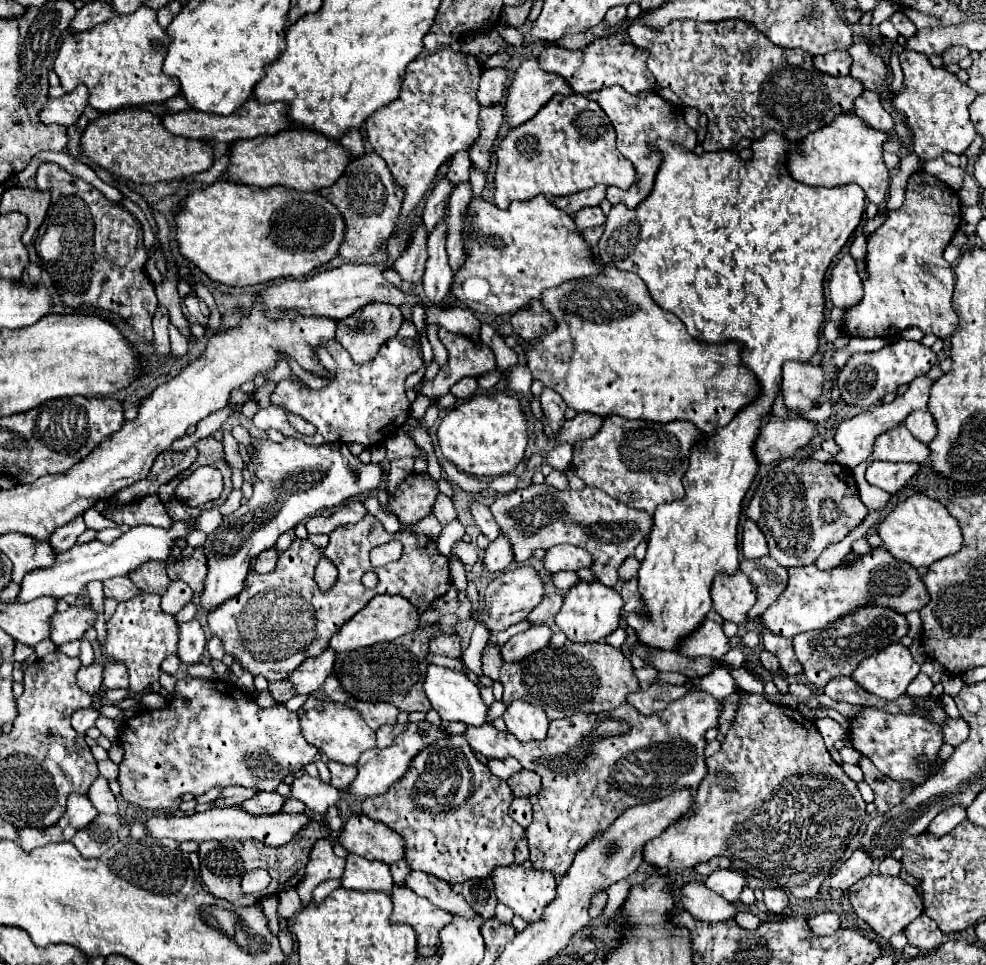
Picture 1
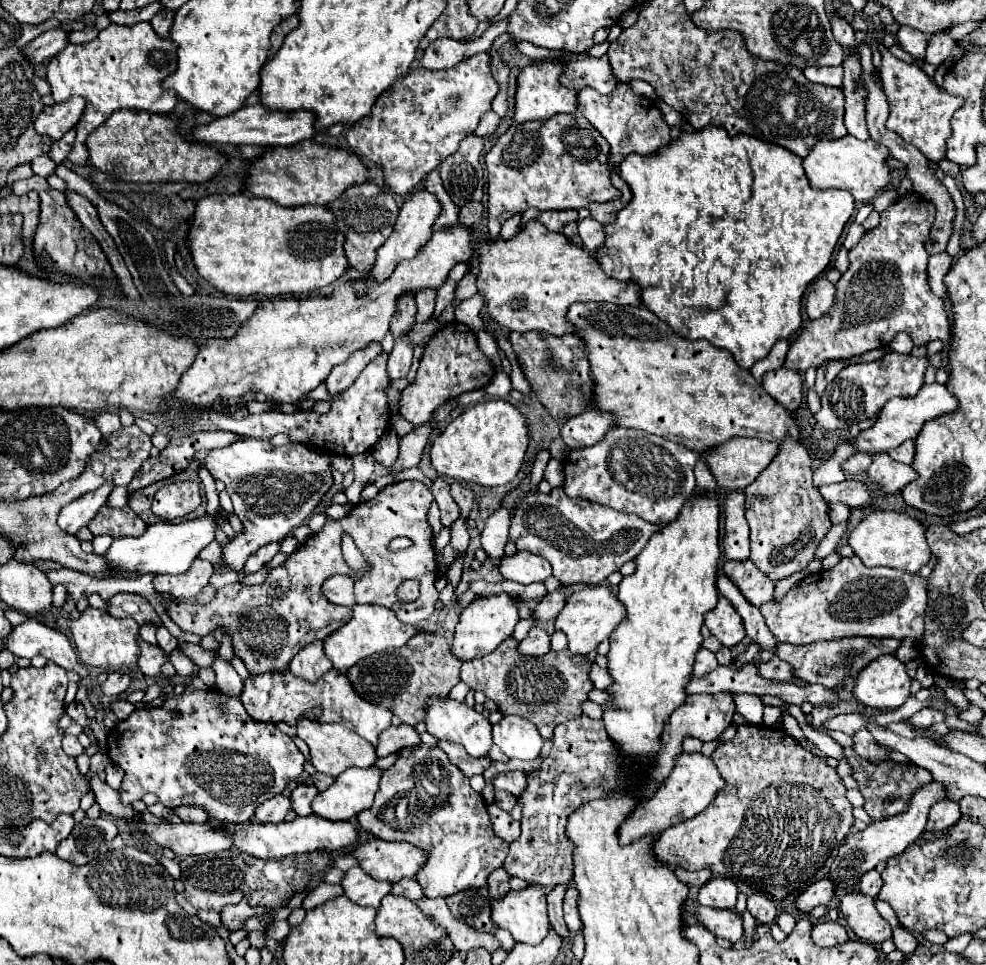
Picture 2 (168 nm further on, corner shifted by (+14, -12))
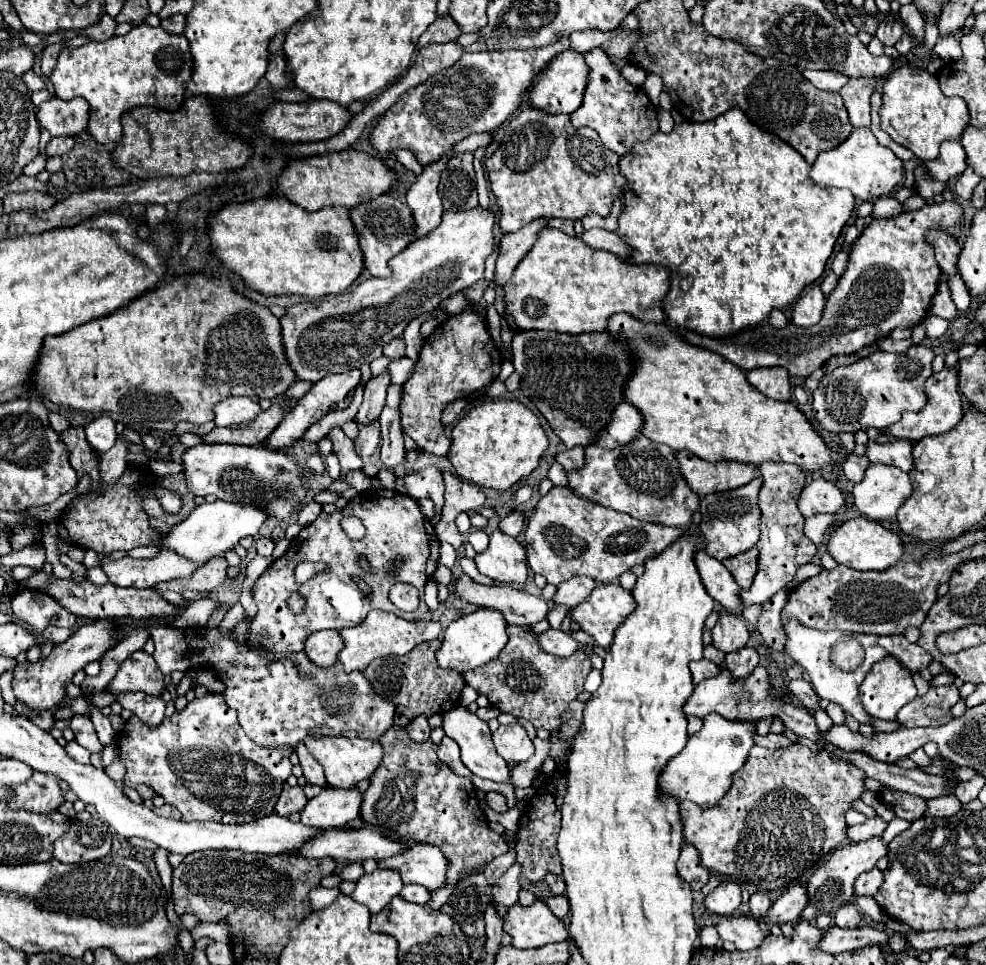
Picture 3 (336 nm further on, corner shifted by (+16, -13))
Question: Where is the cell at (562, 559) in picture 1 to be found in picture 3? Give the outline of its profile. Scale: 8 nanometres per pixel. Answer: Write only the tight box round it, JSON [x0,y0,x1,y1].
[474,531,530,585]

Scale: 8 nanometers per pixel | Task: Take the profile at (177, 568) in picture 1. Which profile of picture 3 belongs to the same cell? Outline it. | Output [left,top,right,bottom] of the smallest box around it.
[156,557,228,593]

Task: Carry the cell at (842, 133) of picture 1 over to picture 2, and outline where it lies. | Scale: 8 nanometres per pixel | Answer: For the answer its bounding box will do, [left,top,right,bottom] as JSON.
[804,136,890,204]

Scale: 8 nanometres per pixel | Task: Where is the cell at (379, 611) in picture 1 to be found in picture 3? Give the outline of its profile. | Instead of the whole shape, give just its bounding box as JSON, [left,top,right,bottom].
[338,611,442,673]

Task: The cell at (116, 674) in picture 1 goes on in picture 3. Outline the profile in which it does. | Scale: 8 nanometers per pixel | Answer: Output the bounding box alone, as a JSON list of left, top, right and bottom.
[106,649,164,695]

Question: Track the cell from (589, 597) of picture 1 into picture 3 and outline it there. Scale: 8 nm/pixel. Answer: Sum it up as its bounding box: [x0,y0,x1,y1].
[570,583,636,649]

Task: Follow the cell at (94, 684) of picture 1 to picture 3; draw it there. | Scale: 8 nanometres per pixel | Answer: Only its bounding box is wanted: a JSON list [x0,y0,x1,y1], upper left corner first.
[70,715,102,753]

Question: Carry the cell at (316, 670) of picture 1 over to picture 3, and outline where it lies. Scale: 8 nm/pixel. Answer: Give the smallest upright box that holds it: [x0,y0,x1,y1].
[304,631,342,667]

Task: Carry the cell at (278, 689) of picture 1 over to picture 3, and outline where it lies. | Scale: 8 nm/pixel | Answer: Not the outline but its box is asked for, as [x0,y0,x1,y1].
[150,623,396,747]

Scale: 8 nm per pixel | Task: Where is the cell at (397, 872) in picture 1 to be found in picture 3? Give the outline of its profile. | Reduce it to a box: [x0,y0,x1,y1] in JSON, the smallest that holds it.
[400,885,430,903]

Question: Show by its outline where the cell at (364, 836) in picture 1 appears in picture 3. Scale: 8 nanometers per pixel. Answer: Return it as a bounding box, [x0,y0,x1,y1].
[378,843,448,891]

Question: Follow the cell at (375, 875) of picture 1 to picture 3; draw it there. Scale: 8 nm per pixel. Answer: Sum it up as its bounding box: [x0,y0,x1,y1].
[352,869,402,913]

